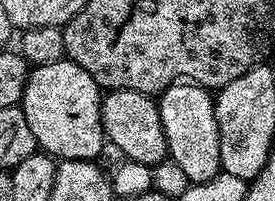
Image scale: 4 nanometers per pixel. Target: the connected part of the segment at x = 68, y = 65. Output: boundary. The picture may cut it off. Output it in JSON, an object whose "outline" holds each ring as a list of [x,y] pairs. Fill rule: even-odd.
{"outline":[[[60,58],[55,64],[43,64],[30,69],[29,79],[19,103],[27,116],[31,132],[35,132],[38,147],[57,160],[100,159],[101,149],[106,149],[107,139],[101,123],[103,91],[79,64]]]}

